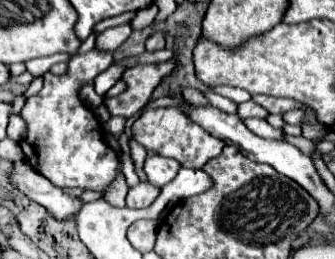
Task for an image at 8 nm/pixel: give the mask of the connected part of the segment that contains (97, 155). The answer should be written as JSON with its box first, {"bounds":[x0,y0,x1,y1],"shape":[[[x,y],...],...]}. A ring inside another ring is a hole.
{"bounds":[20,47,118,193],"shape":[[[96,47],[84,55],[74,55],[68,61],[68,73],[62,77],[46,73],[42,91],[30,97],[22,109],[22,117],[28,123],[28,135],[20,143],[26,161],[56,187],[80,187],[106,193],[118,175],[118,157],[104,143],[102,125],[78,97],[84,79],[94,79],[112,63],[114,51],[100,51]]]}

